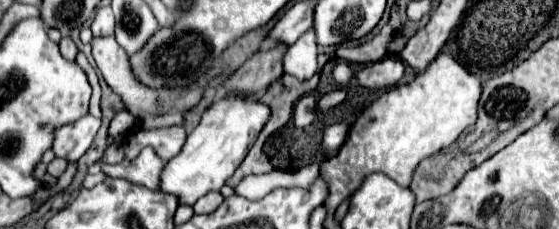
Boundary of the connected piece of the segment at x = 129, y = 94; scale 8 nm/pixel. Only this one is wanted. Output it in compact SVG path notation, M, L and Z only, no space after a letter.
M114 35L110 37L94 37L92 39L92 57L104 77L104 81L112 87L114 93L118 93L124 101L124 105L128 107L128 111L136 117L136 119L142 119L146 115L162 115L162 113L168 113L172 107L178 109L178 111L188 111L192 105L196 105L202 97L202 89L196 89L196 91L186 91L184 97L180 97L182 89L176 89L176 99L172 101L172 89L150 89L142 83L138 83L138 79L132 75L130 71L130 61L128 61L128 55L126 51L122 51L122 47L118 45L118 41L114 39Z

